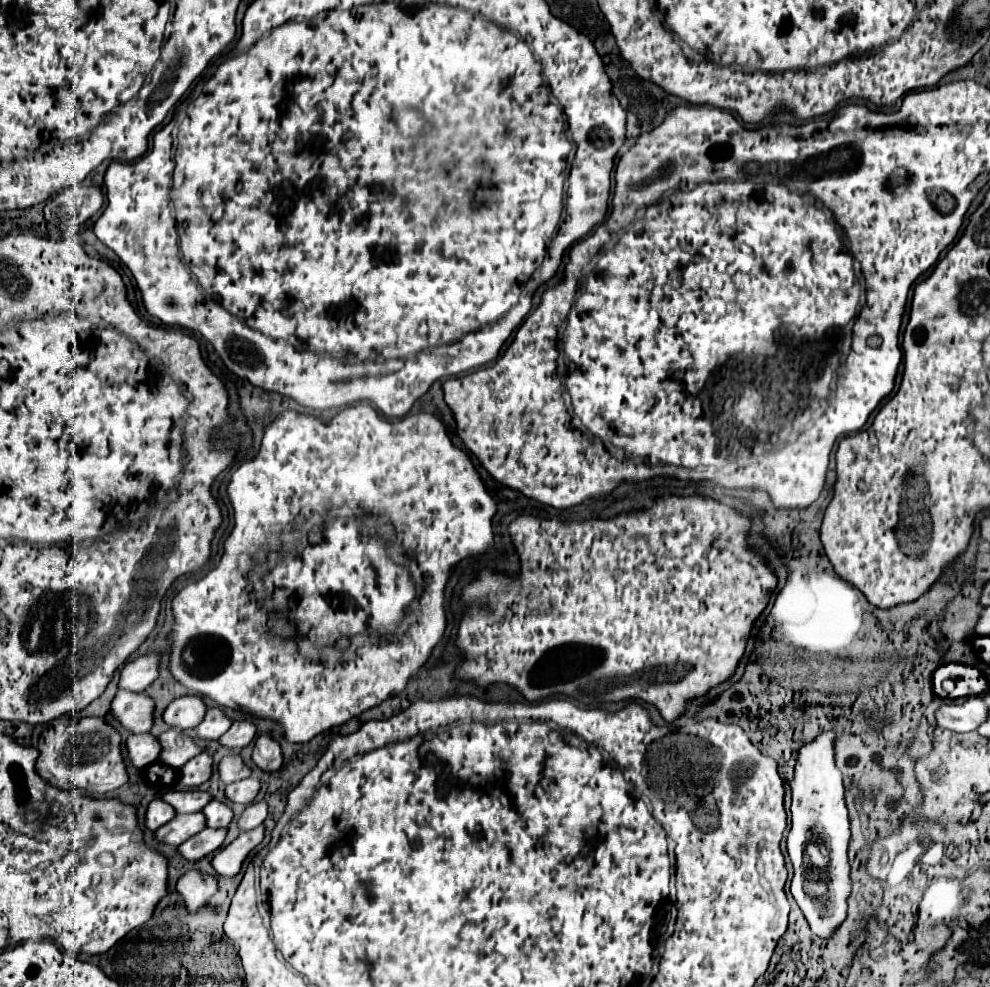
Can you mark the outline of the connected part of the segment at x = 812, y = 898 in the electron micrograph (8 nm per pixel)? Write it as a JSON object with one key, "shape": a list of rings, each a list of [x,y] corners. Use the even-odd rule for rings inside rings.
{"shape":[[[823,730],[815,736],[815,740],[807,742],[799,748],[797,764],[795,764],[795,776],[791,780],[791,830],[787,836],[787,852],[793,864],[793,880],[791,880],[791,894],[799,908],[803,910],[811,930],[827,938],[843,920],[847,914],[847,896],[851,890],[849,880],[849,862],[847,862],[847,844],[849,844],[849,818],[847,818],[847,806],[845,806],[845,786],[841,770],[835,764],[835,730]]]}

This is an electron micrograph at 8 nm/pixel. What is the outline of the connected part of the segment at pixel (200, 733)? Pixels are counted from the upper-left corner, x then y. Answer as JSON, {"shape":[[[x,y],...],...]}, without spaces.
{"shape":[[[209,708],[203,722],[195,728],[199,740],[219,740],[231,726],[231,720],[219,710],[219,708]]]}

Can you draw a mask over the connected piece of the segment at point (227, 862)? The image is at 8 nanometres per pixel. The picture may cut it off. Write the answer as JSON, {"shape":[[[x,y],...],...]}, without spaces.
{"shape":[[[259,826],[257,830],[249,830],[247,834],[239,834],[229,846],[221,848],[211,860],[213,870],[221,876],[229,876],[229,878],[237,876],[247,854],[263,840],[263,830],[265,828]]]}

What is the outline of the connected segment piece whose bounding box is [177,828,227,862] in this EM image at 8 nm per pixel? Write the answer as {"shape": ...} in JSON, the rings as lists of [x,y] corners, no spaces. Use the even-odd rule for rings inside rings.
{"shape":[[[201,830],[201,834],[195,834],[193,838],[189,838],[189,842],[183,842],[177,850],[179,854],[189,860],[189,862],[197,862],[201,858],[205,858],[207,854],[215,852],[223,840],[225,840],[225,832],[227,830]]]}

